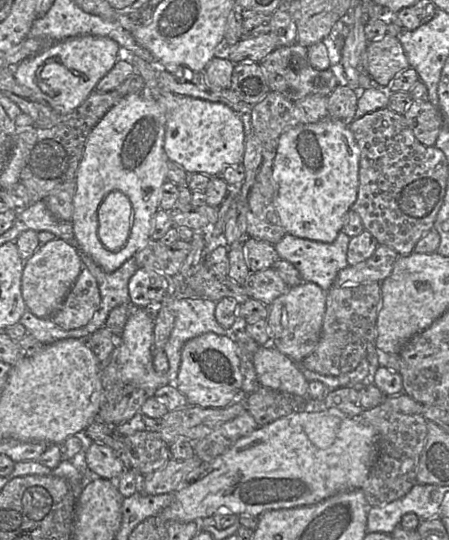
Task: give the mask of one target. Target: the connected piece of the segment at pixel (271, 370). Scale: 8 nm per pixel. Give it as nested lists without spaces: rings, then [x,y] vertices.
[[[272,345],[260,346],[254,354],[253,364],[261,387],[307,397],[308,381],[297,363]]]

